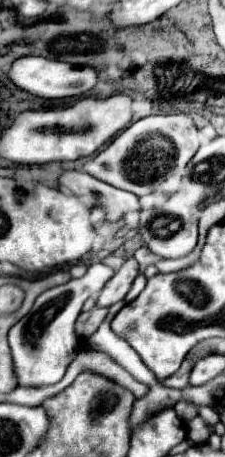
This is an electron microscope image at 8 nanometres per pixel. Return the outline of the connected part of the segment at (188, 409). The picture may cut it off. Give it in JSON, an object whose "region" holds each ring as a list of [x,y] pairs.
{"region":[[[178,402],[176,406],[174,406],[174,410],[176,410],[176,414],[178,414],[178,418],[180,420],[184,420],[184,422],[188,422],[188,420],[192,420],[198,412],[198,408],[194,406],[194,404],[190,404],[190,402]]]}

